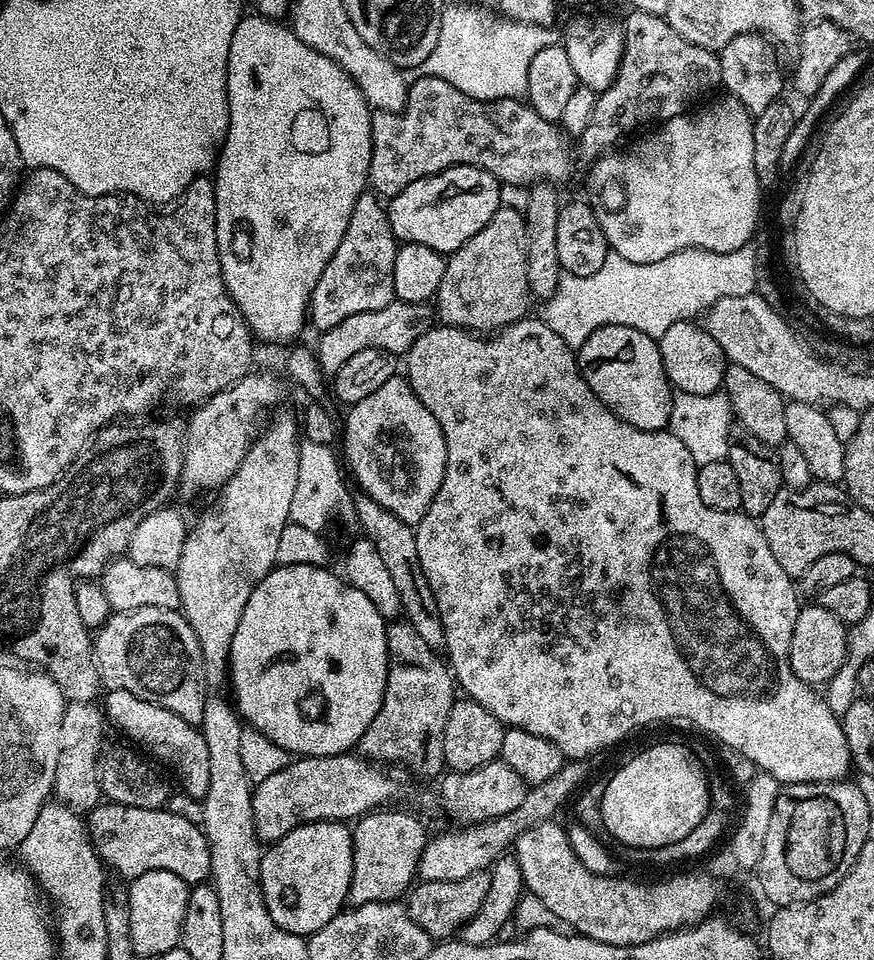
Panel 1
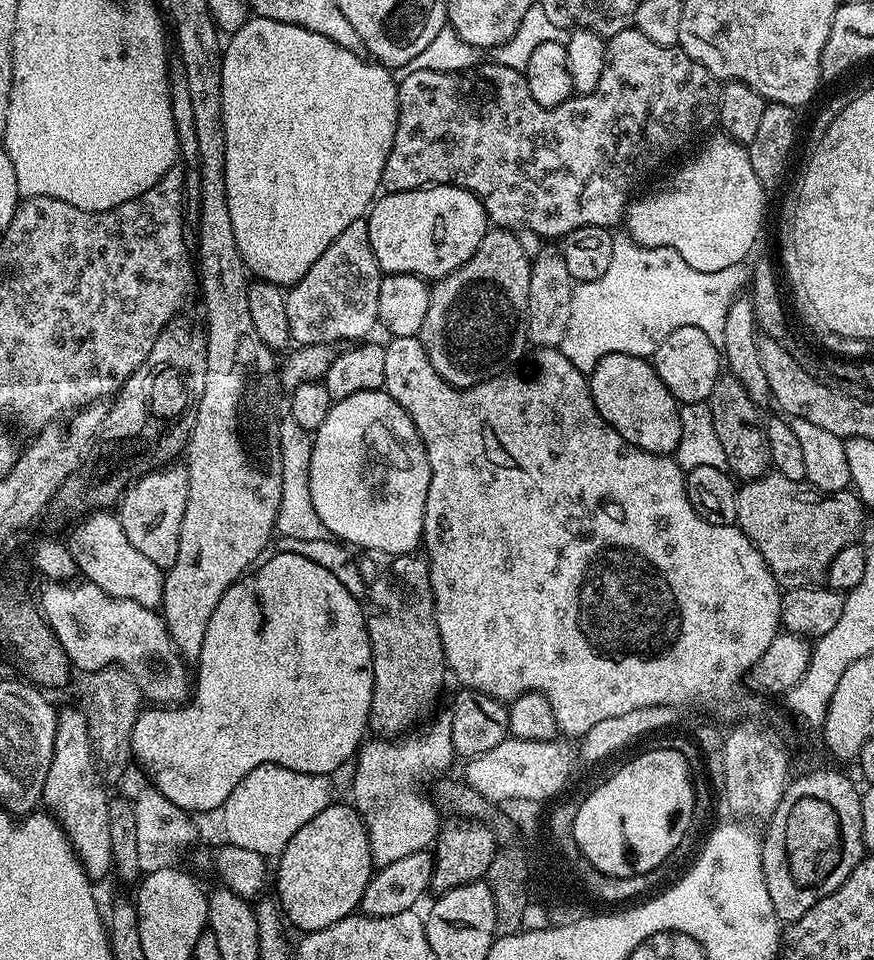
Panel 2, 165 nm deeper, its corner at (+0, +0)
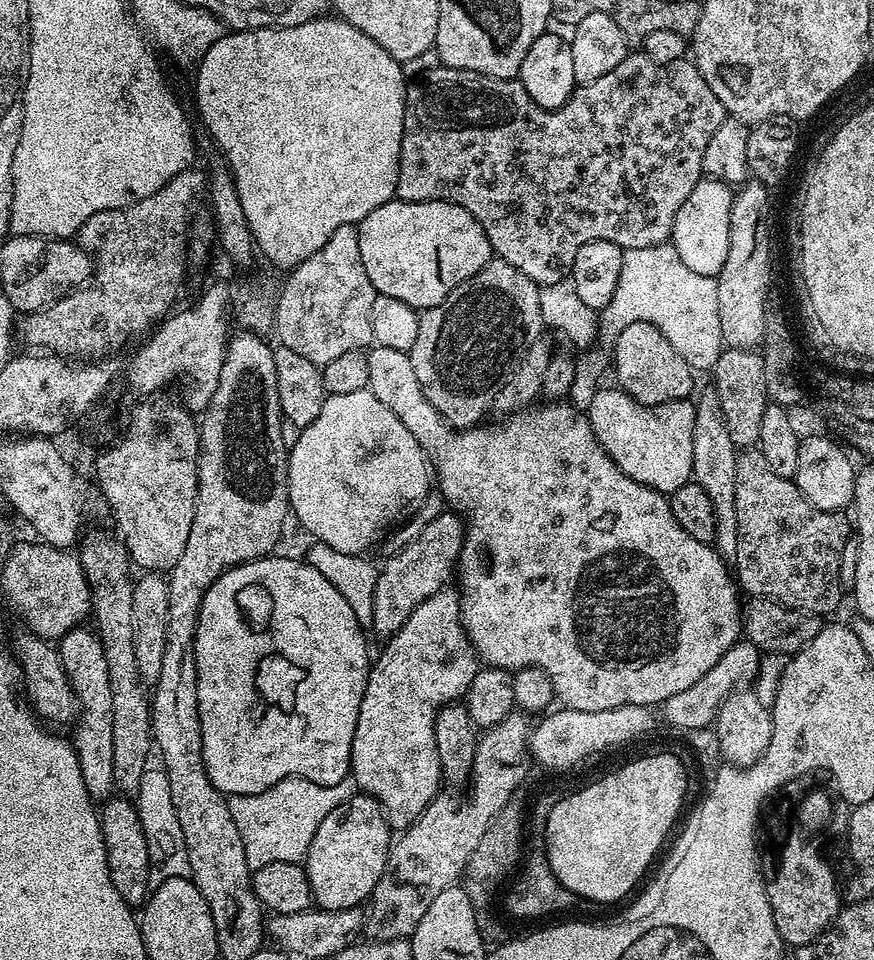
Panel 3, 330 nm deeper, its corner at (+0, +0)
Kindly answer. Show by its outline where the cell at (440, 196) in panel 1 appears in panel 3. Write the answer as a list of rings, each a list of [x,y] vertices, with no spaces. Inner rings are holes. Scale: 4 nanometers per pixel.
[[[387,200],[378,206],[378,210],[370,210],[370,214],[360,220],[356,233],[362,266],[366,266],[366,278],[370,278],[374,290],[381,296],[398,298],[398,302],[406,302],[406,306],[417,310],[438,306],[438,302],[442,302],[454,286],[466,282],[466,278],[474,278],[474,274],[478,274],[478,270],[485,268],[494,258],[486,230],[478,226],[474,214],[462,210],[462,206],[441,200]]]

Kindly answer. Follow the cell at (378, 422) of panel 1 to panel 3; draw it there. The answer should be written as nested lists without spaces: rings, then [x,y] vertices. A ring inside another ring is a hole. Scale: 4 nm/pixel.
[[[367,388],[354,390],[354,394],[328,396],[318,418],[314,418],[314,422],[310,422],[310,426],[300,429],[298,442],[292,448],[287,449],[286,455],[288,458],[288,507],[291,515],[294,520],[296,516],[297,522],[312,535],[310,537],[325,543],[326,546],[333,547],[334,550],[341,551],[342,554],[359,556],[367,553],[367,548],[371,544],[378,543],[387,528],[395,529],[401,522],[407,521],[430,493],[430,487],[428,487],[428,480],[430,484],[430,461],[428,457],[424,455],[418,442],[414,442],[414,434],[410,434],[410,430],[406,430],[406,426],[402,426],[402,422],[398,422],[394,410],[382,406],[382,402],[378,402],[378,398],[374,398],[374,394]]]

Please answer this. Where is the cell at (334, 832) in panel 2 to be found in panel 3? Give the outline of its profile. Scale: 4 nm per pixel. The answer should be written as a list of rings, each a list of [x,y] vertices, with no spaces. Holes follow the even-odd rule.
[[[357,794],[351,796],[346,802],[342,802],[334,810],[330,810],[330,814],[322,818],[322,823],[314,834],[314,842],[310,842],[308,855],[302,861],[310,882],[315,907],[326,910],[361,907],[371,897],[374,886],[378,886],[382,878],[393,839],[394,836],[388,827],[388,819],[384,817],[382,806],[373,796]]]

